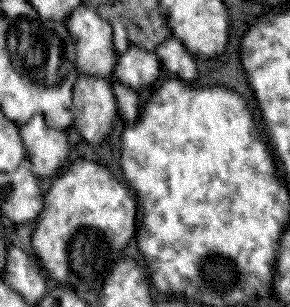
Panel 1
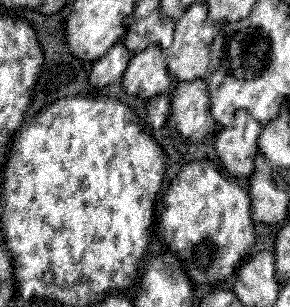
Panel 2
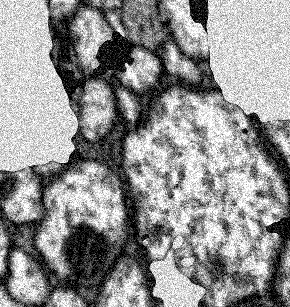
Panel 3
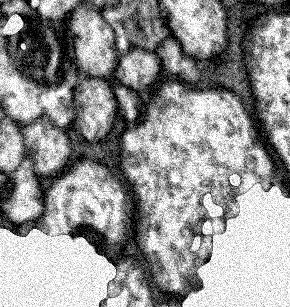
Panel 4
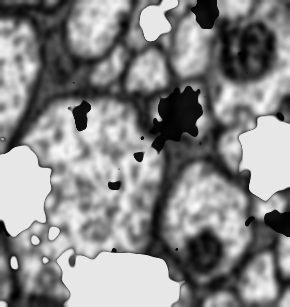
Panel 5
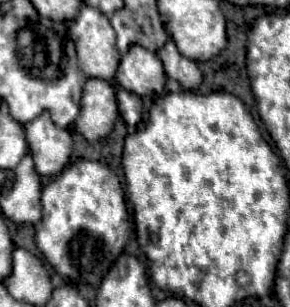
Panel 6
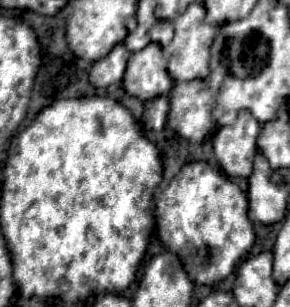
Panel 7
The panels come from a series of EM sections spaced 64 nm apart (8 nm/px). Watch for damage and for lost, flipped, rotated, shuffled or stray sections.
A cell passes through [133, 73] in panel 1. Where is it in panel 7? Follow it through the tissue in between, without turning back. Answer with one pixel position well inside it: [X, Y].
[145, 77]

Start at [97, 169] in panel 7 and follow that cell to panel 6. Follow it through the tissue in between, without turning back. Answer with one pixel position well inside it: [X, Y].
[211, 204]

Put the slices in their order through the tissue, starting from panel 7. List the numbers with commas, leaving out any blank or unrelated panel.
7, 2, 5, 6, 3, 4, 1

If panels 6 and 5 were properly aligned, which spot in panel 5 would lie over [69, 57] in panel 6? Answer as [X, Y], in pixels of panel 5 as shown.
[220, 57]

